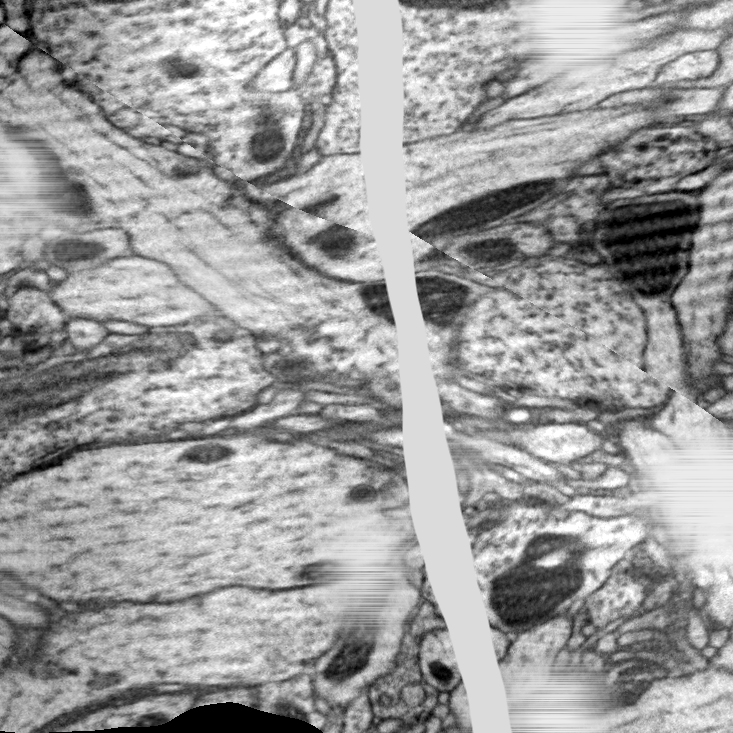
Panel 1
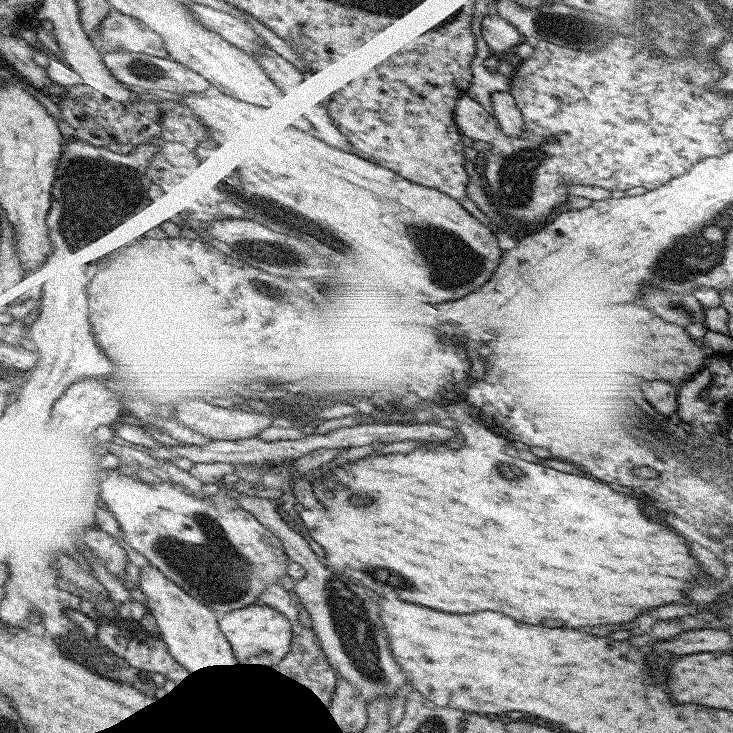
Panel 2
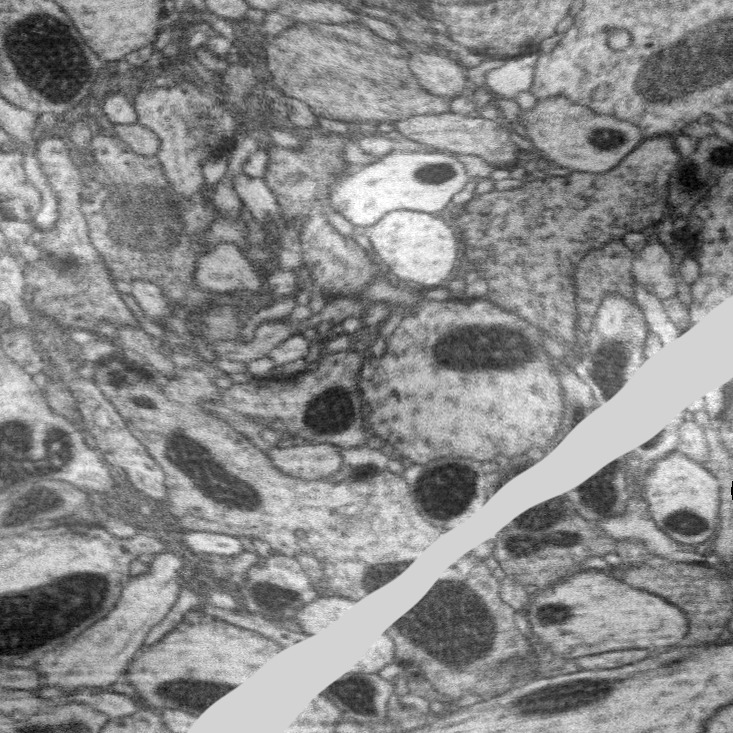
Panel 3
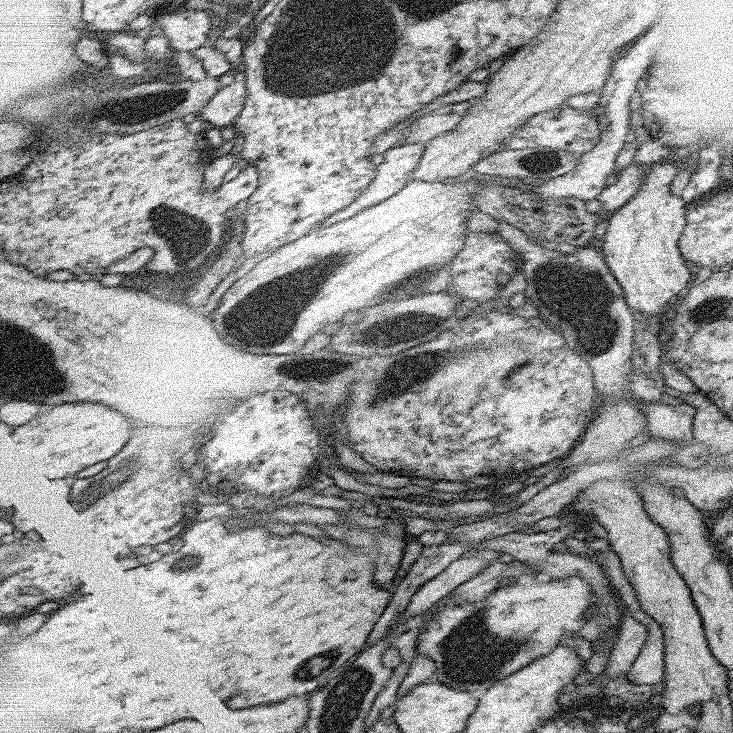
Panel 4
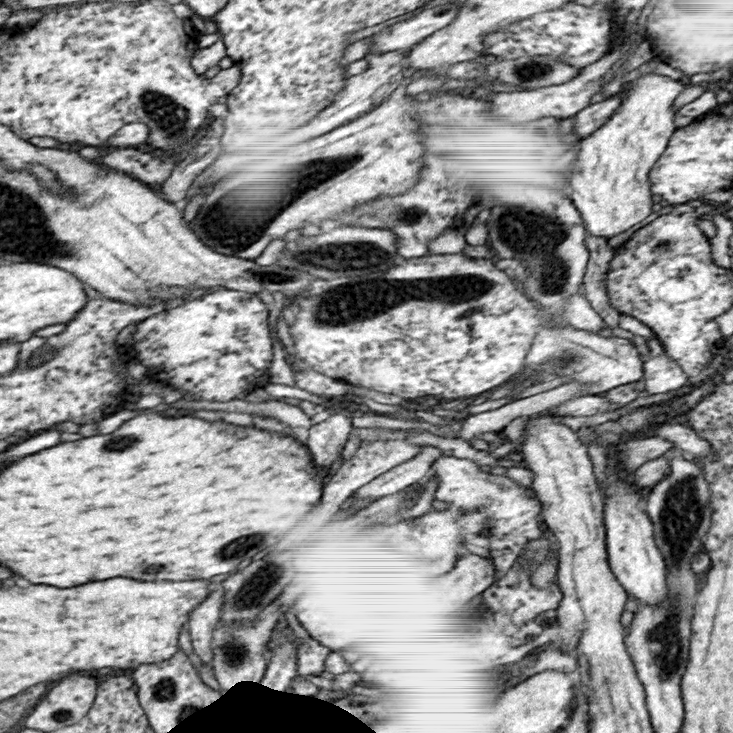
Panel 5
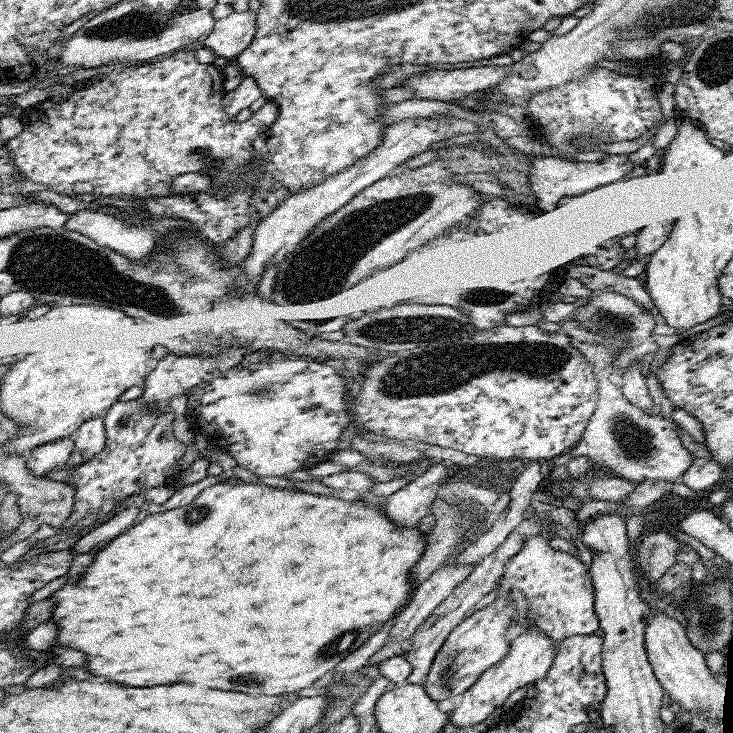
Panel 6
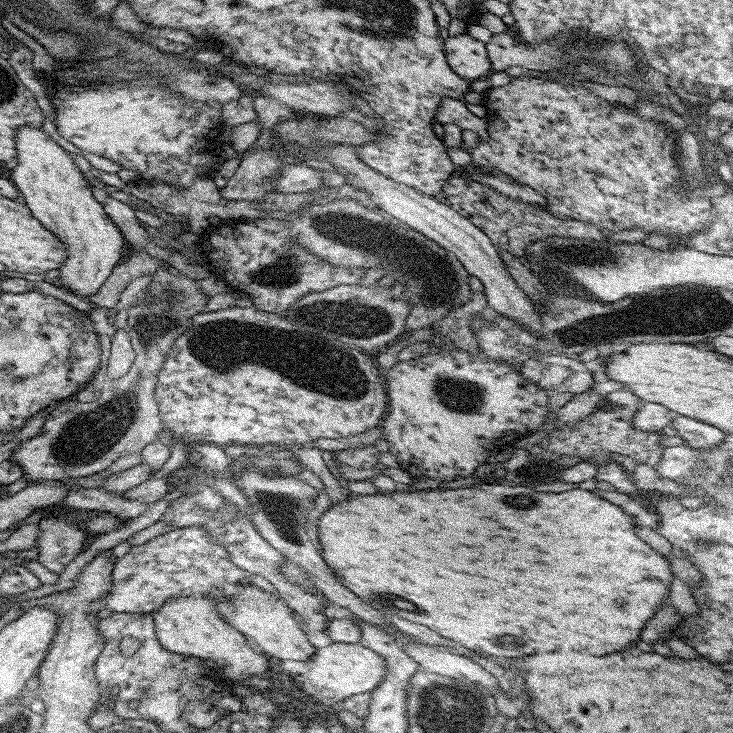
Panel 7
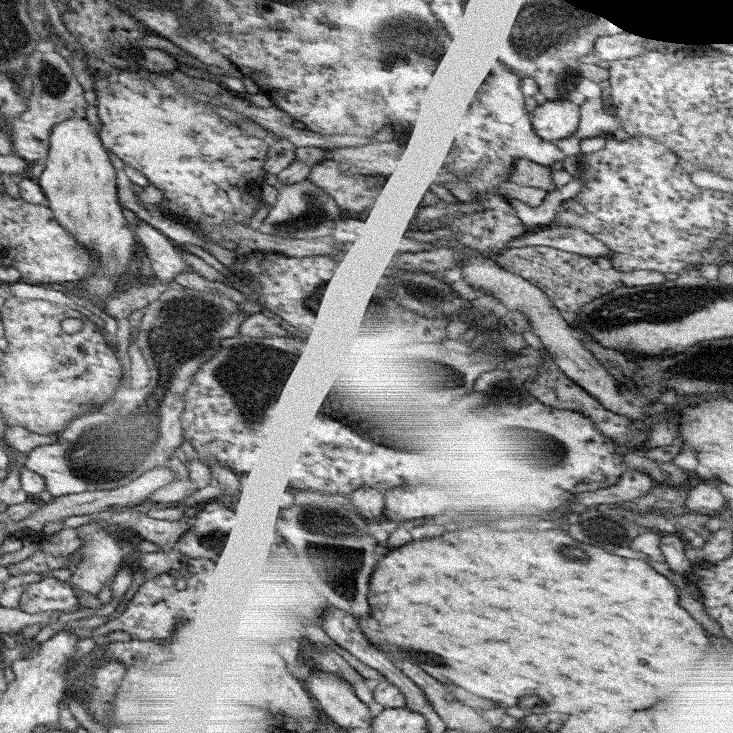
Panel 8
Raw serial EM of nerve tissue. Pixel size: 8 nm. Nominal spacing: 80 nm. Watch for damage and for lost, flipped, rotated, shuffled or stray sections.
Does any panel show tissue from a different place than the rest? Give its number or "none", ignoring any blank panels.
3

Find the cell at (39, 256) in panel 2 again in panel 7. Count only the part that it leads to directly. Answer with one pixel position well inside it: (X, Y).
(56, 191)

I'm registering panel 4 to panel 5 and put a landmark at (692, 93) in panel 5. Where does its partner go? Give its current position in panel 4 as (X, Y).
(693, 171)

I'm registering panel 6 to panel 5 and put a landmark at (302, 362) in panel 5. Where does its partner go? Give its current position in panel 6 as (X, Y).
(377, 432)

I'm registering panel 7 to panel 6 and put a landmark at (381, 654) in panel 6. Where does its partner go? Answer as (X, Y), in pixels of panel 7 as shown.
(368, 616)

